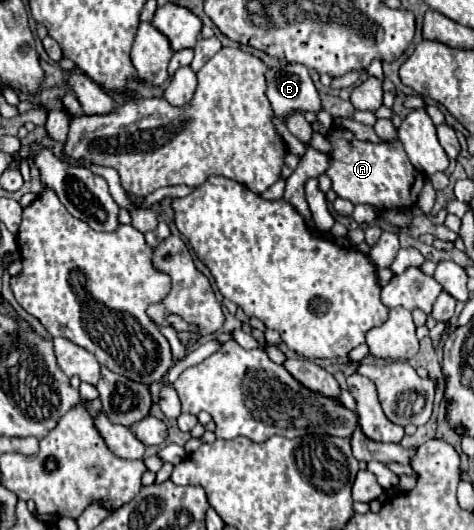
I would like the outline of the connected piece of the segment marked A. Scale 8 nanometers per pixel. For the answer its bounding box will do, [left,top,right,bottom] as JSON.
[326,128,426,210]

